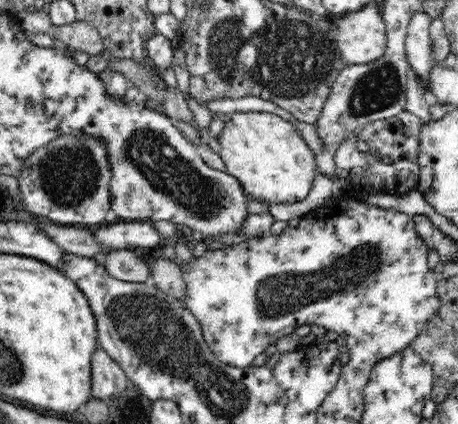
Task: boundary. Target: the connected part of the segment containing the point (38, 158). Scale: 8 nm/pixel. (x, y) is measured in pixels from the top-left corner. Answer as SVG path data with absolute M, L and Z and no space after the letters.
M81 134L80 137L65 135L45 147L35 149L35 153L25 161L25 167L18 177L19 196L26 205L26 210L36 214L39 219L65 226L104 224L104 217L110 210L109 187L111 172L104 147L98 142L99 137Z

